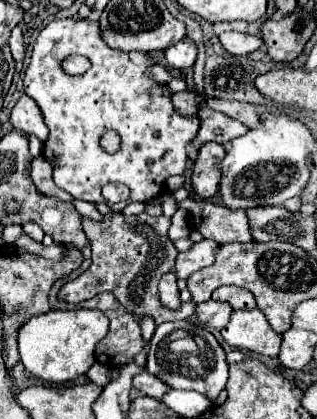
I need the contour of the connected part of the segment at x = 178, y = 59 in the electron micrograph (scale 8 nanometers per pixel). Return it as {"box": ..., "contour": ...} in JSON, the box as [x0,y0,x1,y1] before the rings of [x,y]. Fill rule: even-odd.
{"box":[164,38,196,70],"contour":[[[184,38],[178,44],[164,50],[164,60],[166,60],[168,68],[172,68],[172,70],[186,70],[196,60],[196,44],[192,40]]]}

